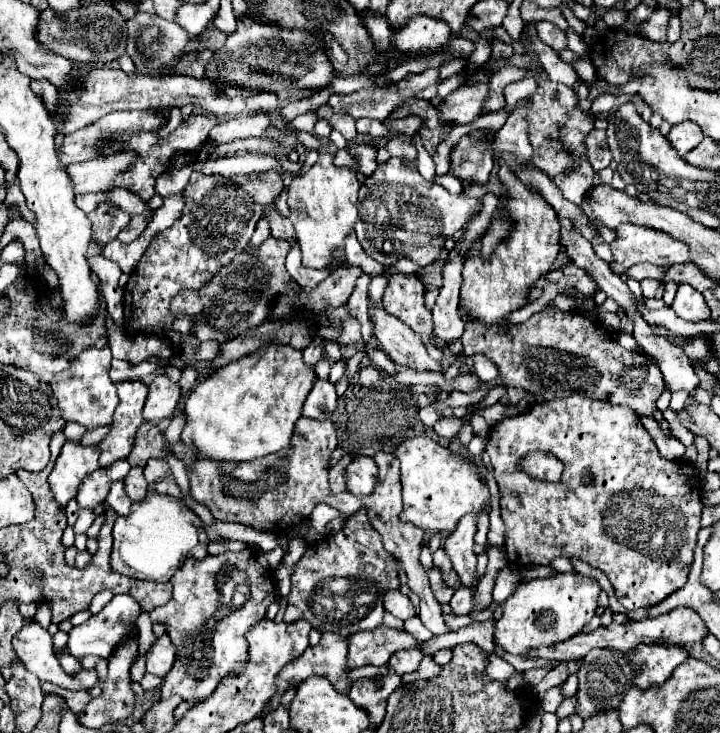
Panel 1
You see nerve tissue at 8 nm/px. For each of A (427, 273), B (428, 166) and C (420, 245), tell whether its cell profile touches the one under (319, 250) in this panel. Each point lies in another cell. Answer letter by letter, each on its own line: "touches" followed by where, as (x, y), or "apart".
A: apart
B: apart
C: touches (356, 207)

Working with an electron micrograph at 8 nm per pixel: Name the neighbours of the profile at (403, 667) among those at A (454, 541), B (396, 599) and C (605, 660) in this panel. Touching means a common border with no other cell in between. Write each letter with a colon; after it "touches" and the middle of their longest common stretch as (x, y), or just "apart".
A: apart
B: apart
C: apart

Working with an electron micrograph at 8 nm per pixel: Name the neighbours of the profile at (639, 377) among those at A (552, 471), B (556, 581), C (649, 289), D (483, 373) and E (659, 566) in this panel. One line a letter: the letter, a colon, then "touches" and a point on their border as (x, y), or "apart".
A: apart
B: apart
C: apart
D: touches (489, 359)
E: touches (596, 399)

